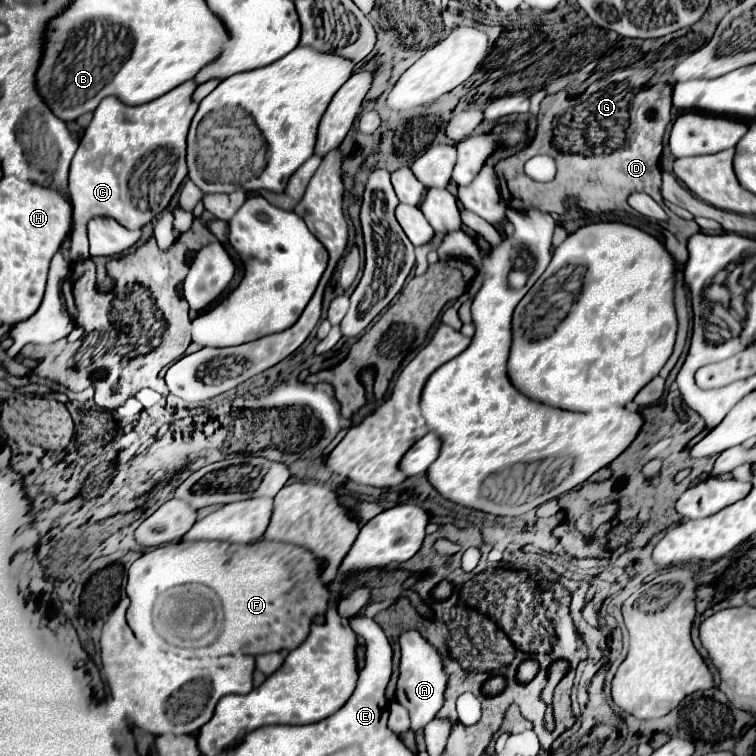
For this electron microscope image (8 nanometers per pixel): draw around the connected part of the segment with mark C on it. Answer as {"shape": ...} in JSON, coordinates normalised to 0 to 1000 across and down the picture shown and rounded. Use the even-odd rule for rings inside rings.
{"shape":[[[255,106],[239,111],[237,116],[229,116],[226,122],[216,124],[208,132],[200,132],[194,138],[187,140],[168,140],[160,132],[144,127],[136,130],[134,138],[128,140],[123,159],[118,164],[118,169],[112,172],[107,188],[104,188],[104,198],[94,214],[94,225],[91,225],[91,251],[94,251],[94,267],[97,267],[97,307],[94,307],[94,341],[91,349],[102,349],[107,344],[119,341],[118,321],[115,315],[115,291],[126,288],[126,286],[144,286],[152,288],[155,294],[160,294],[160,299],[165,299],[168,304],[181,304],[189,302],[197,291],[205,288],[205,283],[197,280],[187,280],[184,275],[176,272],[173,265],[173,251],[171,251],[171,233],[176,230],[179,217],[194,206],[194,201],[205,201],[208,196],[234,196],[237,212],[245,212],[245,185],[247,185],[249,172],[258,148],[261,148],[261,135],[255,135],[255,122],[258,122],[261,111]]]}

